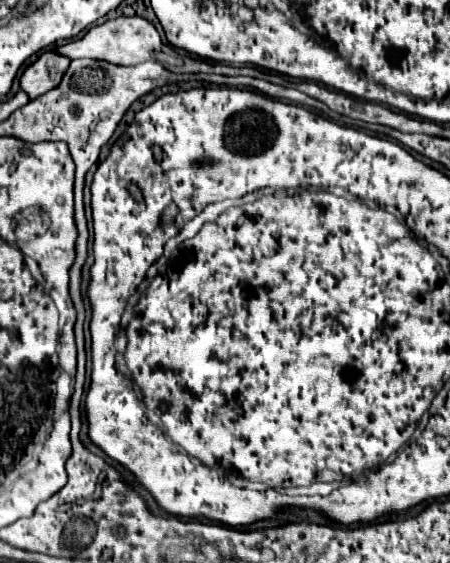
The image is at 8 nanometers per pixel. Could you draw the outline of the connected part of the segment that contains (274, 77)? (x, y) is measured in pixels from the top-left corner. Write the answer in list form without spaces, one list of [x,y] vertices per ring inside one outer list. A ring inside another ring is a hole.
[[[121,16],[117,20],[109,20],[105,24],[93,26],[83,38],[59,46],[57,52],[69,56],[71,60],[75,60],[75,58],[97,58],[97,60],[109,60],[109,62],[121,64],[121,66],[135,66],[135,64],[141,64],[141,62],[147,62],[147,60],[157,60],[159,64],[163,64],[171,72],[215,72],[215,74],[225,74],[225,76],[243,74],[243,76],[265,78],[265,80],[269,80],[273,84],[289,86],[289,78],[281,76],[281,74],[261,72],[257,68],[237,68],[237,66],[227,66],[227,64],[213,64],[213,62],[205,62],[201,58],[179,54],[169,44],[161,42],[161,36],[155,30],[155,26],[151,22],[147,22],[145,18],[141,18],[141,16]]]

